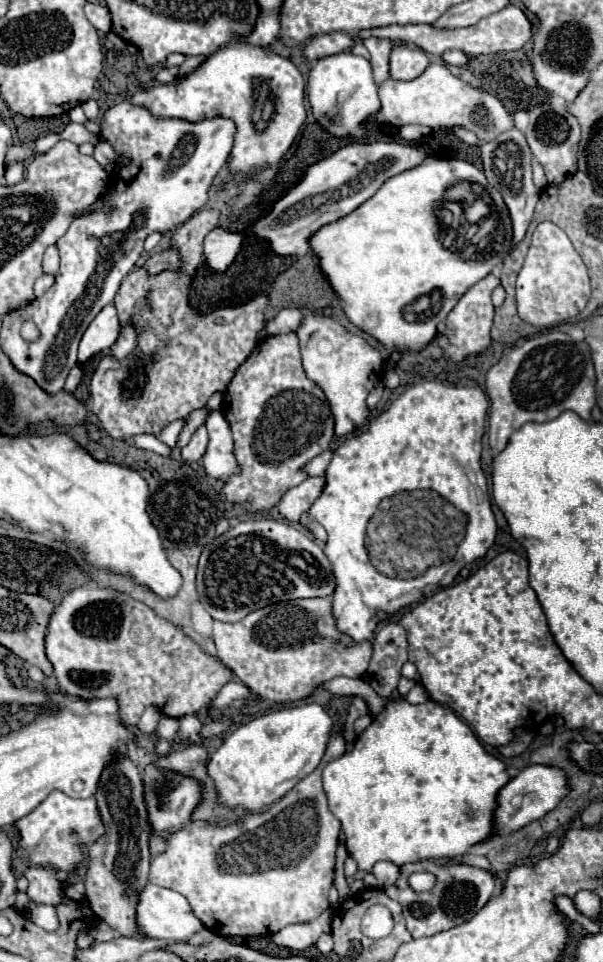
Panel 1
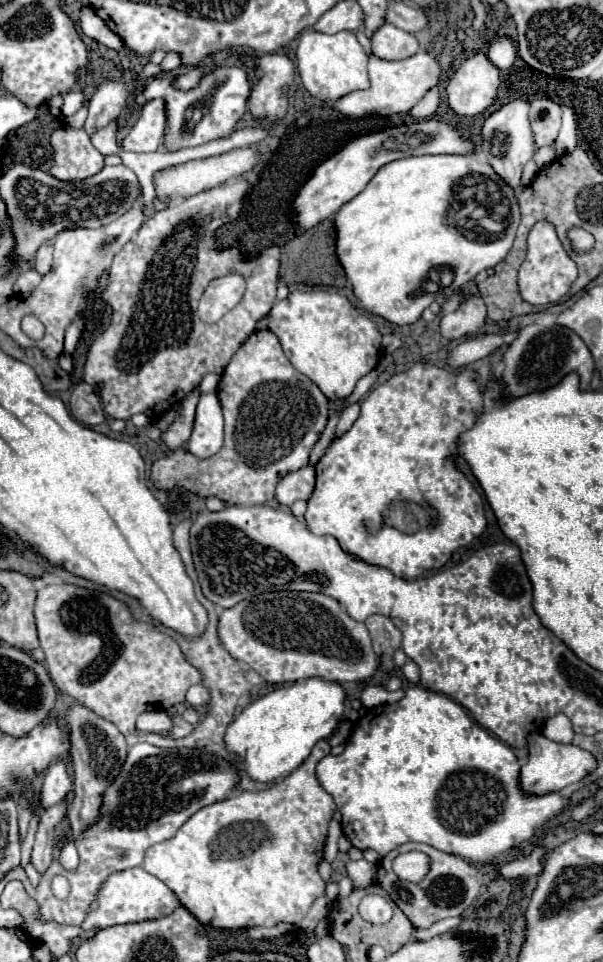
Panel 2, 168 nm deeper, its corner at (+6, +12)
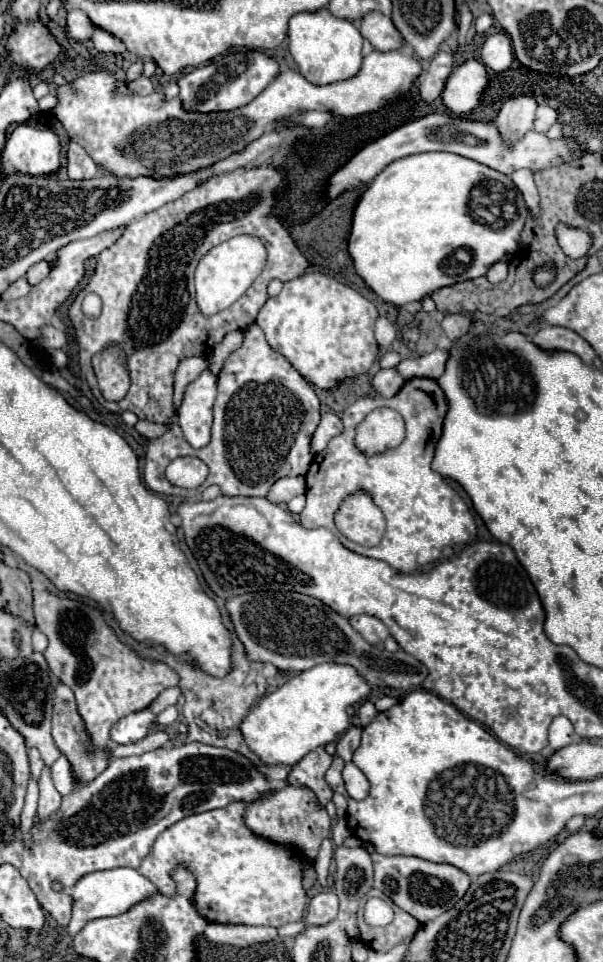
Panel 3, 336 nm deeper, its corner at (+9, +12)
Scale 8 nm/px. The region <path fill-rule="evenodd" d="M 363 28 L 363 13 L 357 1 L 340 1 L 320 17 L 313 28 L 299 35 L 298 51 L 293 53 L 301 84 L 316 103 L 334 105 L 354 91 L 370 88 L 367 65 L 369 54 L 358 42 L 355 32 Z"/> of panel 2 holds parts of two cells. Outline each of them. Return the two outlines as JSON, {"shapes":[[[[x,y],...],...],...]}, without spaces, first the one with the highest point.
{"shapes":[[[[340,1],[314,24],[313,30],[327,35],[363,28],[363,13],[357,1]]],[[[313,28],[302,31],[299,35],[298,51],[293,53],[296,73],[299,74],[301,84],[309,93],[310,99],[316,97],[316,103],[334,105],[344,96],[354,91],[370,88],[367,65],[369,54],[358,42],[355,32],[340,31],[335,35],[327,35],[314,31]]]]}

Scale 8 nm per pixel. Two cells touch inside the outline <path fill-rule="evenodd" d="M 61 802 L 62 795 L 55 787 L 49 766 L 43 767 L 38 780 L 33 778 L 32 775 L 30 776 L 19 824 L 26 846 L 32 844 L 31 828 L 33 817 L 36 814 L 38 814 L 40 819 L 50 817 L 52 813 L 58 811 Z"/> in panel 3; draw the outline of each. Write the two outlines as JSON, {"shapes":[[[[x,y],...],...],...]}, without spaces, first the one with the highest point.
{"shapes":[[[[49,766],[41,770],[41,775],[38,777],[38,789],[40,794],[36,814],[40,819],[46,819],[58,811],[62,802],[62,795],[55,787]]],[[[30,776],[28,779],[28,791],[24,799],[24,807],[20,816],[20,828],[22,835],[24,835],[24,842],[26,846],[32,844],[31,828],[33,824],[33,817],[36,815],[39,800],[38,780]]]]}

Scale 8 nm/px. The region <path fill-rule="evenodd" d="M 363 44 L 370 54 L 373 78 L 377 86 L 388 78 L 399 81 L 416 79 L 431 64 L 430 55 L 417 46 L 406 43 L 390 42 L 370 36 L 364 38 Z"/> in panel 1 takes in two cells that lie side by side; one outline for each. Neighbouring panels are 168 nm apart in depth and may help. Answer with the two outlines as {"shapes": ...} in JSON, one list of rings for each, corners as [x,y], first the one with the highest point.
{"shapes":[[[[373,36],[364,38],[363,44],[370,54],[369,61],[373,69],[373,78],[379,86],[390,78],[389,57],[395,44],[390,42],[390,39],[380,39]]],[[[396,43],[389,57],[390,78],[399,81],[416,79],[431,62],[430,55],[420,47]]]]}

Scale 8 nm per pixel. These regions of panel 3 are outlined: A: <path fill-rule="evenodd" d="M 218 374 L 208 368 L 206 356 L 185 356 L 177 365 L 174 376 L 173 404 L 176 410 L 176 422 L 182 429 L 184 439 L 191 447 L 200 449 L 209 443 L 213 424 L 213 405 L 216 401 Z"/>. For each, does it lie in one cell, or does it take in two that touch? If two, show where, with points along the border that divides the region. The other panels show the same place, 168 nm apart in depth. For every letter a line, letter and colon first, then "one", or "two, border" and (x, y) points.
A: two, border (207, 368), (184, 388), (181, 401), (176, 410)

